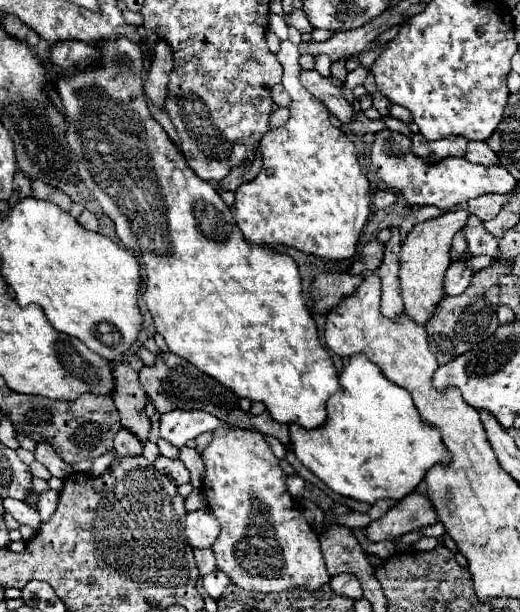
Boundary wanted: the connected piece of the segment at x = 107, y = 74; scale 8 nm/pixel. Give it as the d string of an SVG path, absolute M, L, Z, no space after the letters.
M127 38L103 42L97 50L101 52L101 64L97 68L75 72L73 78L61 78L57 82L67 112L67 142L79 160L83 184L115 222L123 246L133 250L149 270L143 300L157 332L165 338L173 354L231 388L237 398L263 402L275 422L295 422L307 430L323 426L327 420L327 398L343 388L305 304L295 260L271 248L247 244L233 220L231 208L221 200L217 190L187 168L177 146L147 110L141 84L143 52L135 50L135 44Z

